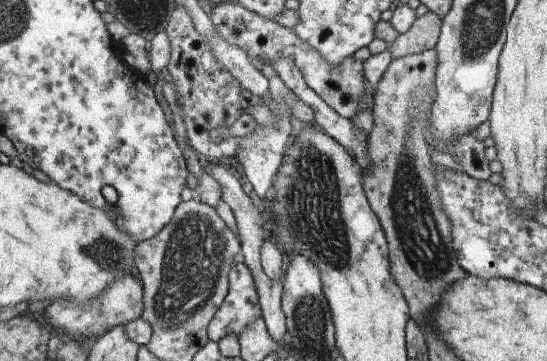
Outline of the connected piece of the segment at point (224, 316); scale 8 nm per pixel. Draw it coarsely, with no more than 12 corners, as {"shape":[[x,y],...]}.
{"shape":[[245,263],[210,321],[215,343],[260,318],[257,284]]}

